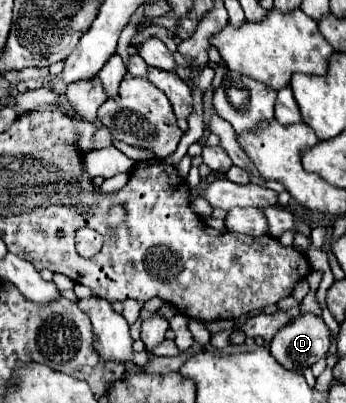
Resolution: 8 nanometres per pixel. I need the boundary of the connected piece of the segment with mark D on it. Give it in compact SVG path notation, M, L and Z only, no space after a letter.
M303 314L287 326L279 328L271 340L269 350L283 368L299 374L323 358L329 346L329 328L325 326L323 318Z

